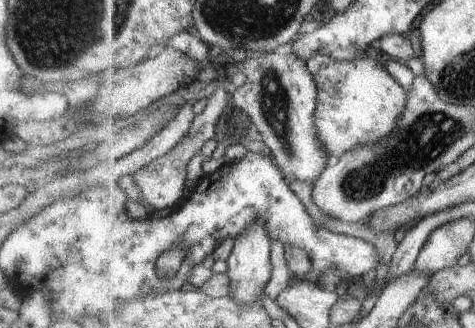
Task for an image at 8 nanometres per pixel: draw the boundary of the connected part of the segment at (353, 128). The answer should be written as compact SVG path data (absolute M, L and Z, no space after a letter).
M360 53L353 61L339 61L330 55L317 54L307 61L307 67L318 83L315 127L331 157L330 165L337 165L341 157L357 145L379 143L393 135L409 95L378 59Z

